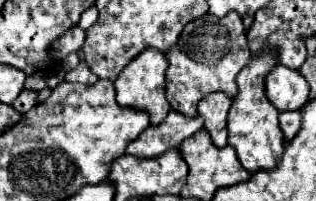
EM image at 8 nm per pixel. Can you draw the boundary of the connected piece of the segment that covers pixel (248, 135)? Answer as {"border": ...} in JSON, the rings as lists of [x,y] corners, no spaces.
{"border":[[[273,47],[265,49],[261,55],[253,55],[251,61],[237,75],[239,93],[233,99],[233,105],[229,109],[229,121],[227,121],[229,145],[237,151],[241,165],[251,173],[259,169],[273,169],[279,163],[281,153],[283,153],[285,139],[277,123],[279,111],[269,103],[265,95],[265,75],[275,65],[277,65],[277,51]]]}

